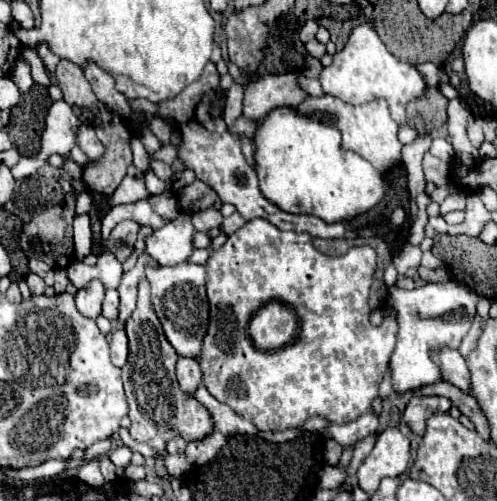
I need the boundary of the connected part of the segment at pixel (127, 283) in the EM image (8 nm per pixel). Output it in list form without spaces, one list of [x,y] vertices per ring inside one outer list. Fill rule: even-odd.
[[[144,252],[140,258],[138,258],[138,264],[124,274],[120,286],[118,286],[118,292],[120,292],[120,314],[118,314],[118,320],[120,322],[126,322],[130,318],[130,314],[134,312],[136,308],[136,292],[138,292],[138,280],[144,276],[144,268],[148,266],[156,266],[156,262],[152,262],[152,258],[148,258],[148,254]]]

